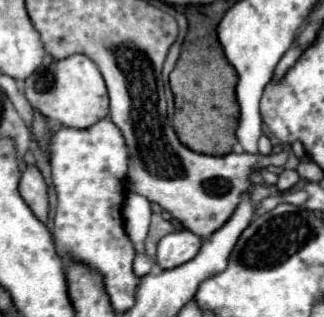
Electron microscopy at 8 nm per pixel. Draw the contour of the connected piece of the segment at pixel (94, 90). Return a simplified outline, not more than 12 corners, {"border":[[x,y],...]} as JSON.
{"border":[[83,54],[37,68],[25,98],[69,128],[109,116],[99,68]]}

